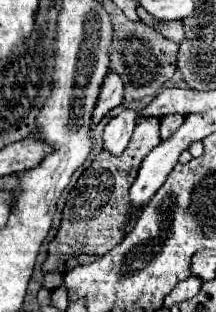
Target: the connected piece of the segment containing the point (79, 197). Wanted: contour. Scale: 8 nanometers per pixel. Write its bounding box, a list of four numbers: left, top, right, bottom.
[42,118,160,272]

